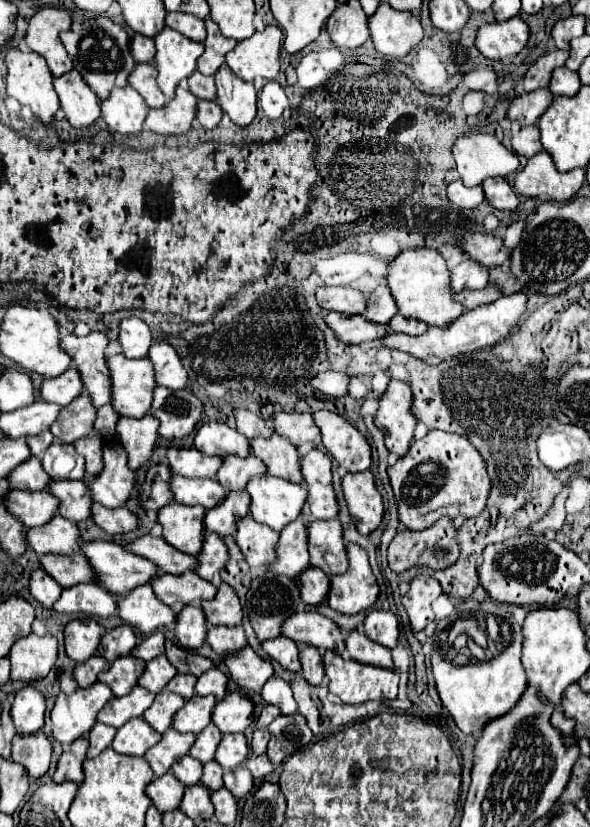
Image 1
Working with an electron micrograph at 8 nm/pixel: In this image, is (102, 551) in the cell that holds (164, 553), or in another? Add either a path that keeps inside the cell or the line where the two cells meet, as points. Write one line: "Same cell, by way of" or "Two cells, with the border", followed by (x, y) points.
Two cells, with the border (124, 543), (125, 549), (147, 558), (150, 562), (154, 562), (159, 568), (160, 574)

